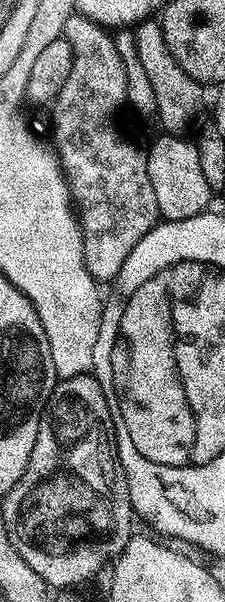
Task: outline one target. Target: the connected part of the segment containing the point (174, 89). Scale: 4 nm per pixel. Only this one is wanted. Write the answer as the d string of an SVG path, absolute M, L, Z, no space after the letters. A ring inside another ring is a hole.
M144 19L134 26L135 42L137 43L137 59L141 59L141 67L145 67L145 75L149 75L149 83L153 87L153 95L157 99L154 116L164 125L166 132L179 135L191 125L191 120L199 113L203 105L204 86L193 79L173 59L173 51L169 51L169 43L165 43L165 31L162 24L155 19Z

